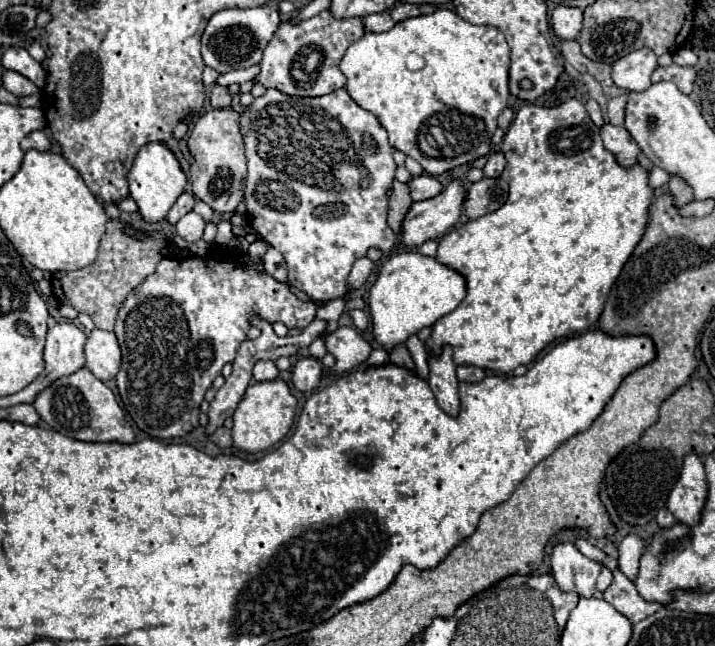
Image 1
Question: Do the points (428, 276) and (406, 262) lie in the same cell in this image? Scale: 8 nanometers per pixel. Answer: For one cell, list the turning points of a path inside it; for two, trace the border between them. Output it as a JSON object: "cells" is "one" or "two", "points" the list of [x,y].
{"cells":"one","points":[[417,272]]}

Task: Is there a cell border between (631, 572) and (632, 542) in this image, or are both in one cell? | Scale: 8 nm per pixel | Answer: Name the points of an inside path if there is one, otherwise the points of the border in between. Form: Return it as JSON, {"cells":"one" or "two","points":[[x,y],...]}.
{"cells":"one","points":[[627,557]]}

